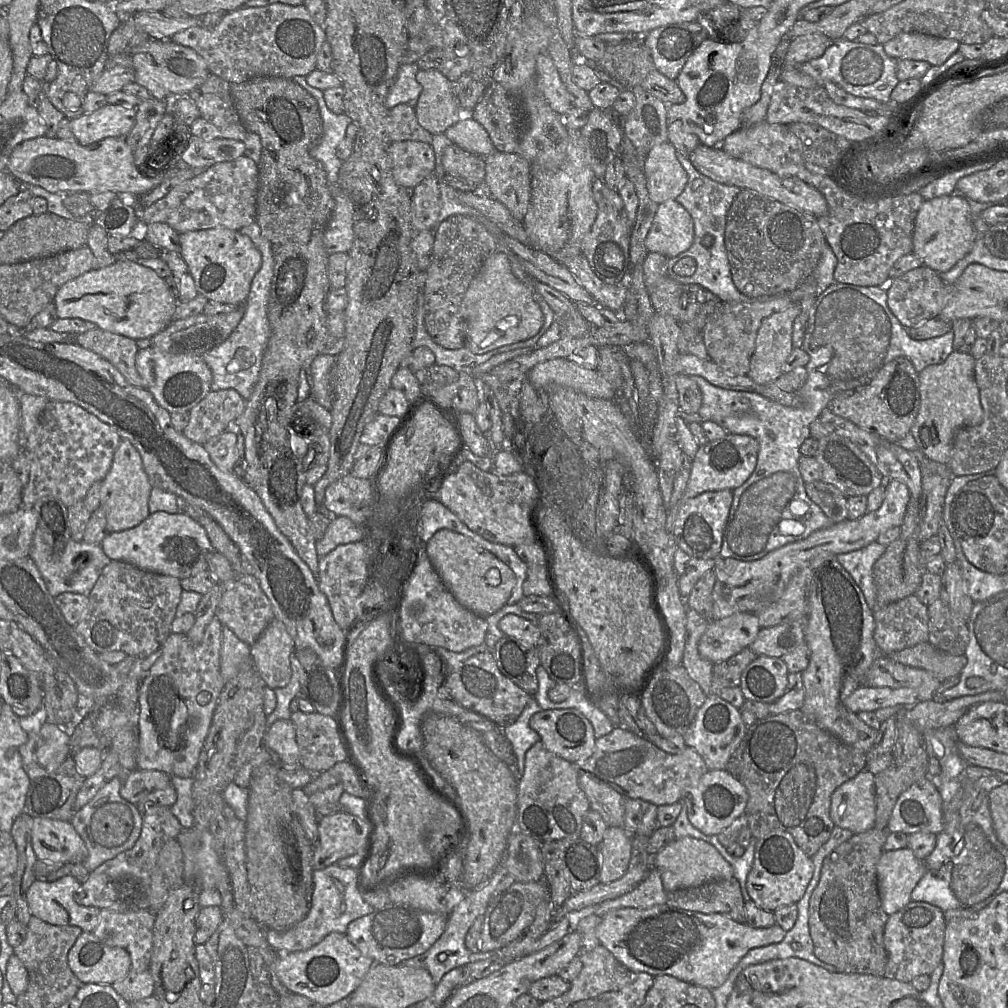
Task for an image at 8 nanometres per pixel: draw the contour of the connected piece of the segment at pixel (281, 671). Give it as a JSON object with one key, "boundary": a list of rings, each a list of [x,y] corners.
{"boundary":[[[273,618],[250,650],[254,666],[265,686],[273,690],[287,686],[291,679],[289,656],[294,651],[293,639],[285,625]]]}

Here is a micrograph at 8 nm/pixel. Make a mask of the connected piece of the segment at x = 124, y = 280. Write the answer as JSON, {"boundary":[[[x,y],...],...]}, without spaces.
{"boundary":[[[117,260],[107,267],[93,268],[63,284],[53,303],[58,318],[80,318],[95,323],[102,330],[145,342],[173,320],[179,301],[165,282],[151,268],[130,260]]]}

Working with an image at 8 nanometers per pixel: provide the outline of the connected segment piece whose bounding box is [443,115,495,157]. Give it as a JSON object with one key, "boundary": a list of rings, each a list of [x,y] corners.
{"boundary":[[[470,115],[462,116],[443,134],[452,143],[481,157],[495,151],[486,129]]]}

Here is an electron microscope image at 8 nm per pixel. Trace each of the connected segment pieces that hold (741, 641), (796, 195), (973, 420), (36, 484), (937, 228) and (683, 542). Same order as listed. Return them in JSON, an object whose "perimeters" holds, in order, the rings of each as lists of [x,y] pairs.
{"perimeters":[[[[752,613],[711,620],[698,642],[699,655],[712,664],[724,662],[748,648],[760,630],[758,617]]],[[[700,143],[688,156],[692,165],[703,175],[724,185],[737,186],[779,201],[816,218],[827,215],[828,204],[825,197],[814,187],[794,175],[780,175],[770,170],[753,166],[750,163],[728,155],[721,146],[708,147]]],[[[954,350],[943,363],[929,365],[919,373],[920,408],[910,434],[919,450],[931,461],[948,465],[956,431],[977,426],[983,420],[974,376],[975,361],[970,353]]],[[[49,400],[37,427],[23,441],[29,462],[29,481],[23,488],[22,506],[33,509],[35,502],[44,496],[58,498],[67,508],[83,500],[91,485],[106,476],[121,440],[109,424],[81,406]]],[[[944,195],[932,200],[924,200],[915,219],[912,240],[913,254],[922,261],[923,265],[939,274],[949,271],[972,250],[976,241],[976,230],[967,199]]],[[[725,489],[704,492],[683,503],[679,508],[671,533],[677,546],[691,558],[718,558],[732,501],[733,491]]]]}

